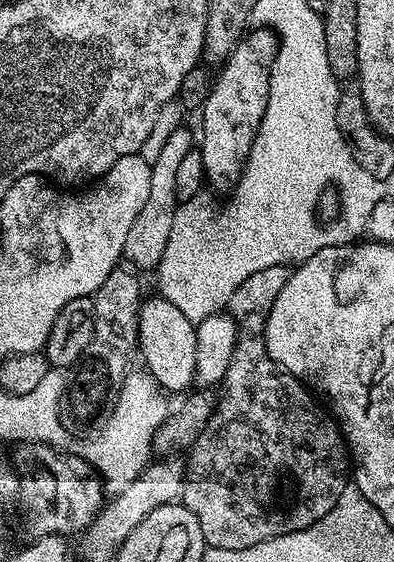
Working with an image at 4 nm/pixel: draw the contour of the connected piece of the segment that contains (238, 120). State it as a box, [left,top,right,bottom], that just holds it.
[200,31,280,192]

